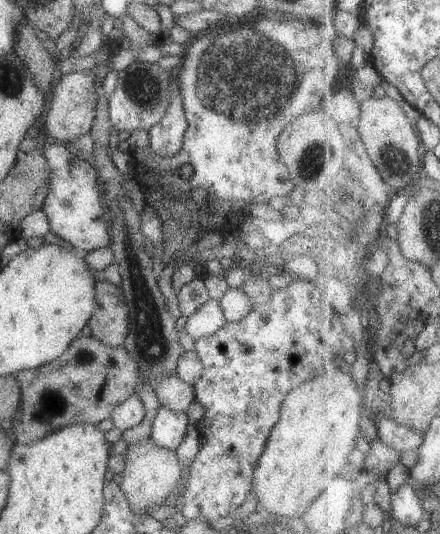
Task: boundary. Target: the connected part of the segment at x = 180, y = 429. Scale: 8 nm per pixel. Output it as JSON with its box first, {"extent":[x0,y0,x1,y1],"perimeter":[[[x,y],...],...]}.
{"extent":[150,405,188,452],"perimeter":[[[161,405],[153,418],[150,439],[155,445],[175,452],[185,438],[188,416],[185,411],[174,411]]]}

